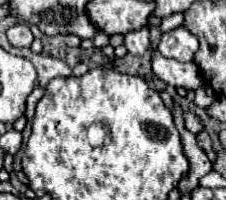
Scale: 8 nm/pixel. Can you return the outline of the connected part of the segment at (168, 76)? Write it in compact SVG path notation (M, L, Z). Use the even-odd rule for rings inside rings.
M158 50L152 52L152 70L160 80L176 88L182 86L186 90L196 90L204 82L200 68L194 62L184 64L178 60L168 60Z

